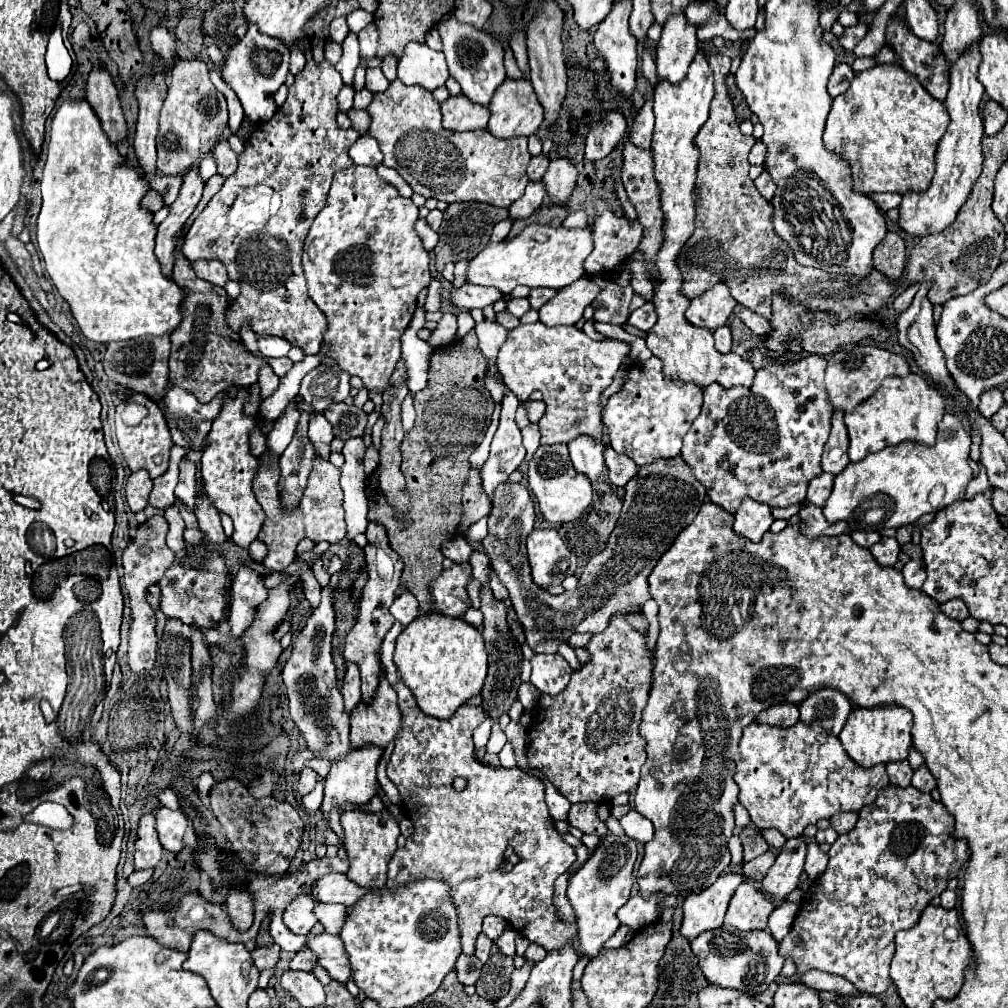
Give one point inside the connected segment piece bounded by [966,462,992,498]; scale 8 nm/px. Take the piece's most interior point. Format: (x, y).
(980, 484)

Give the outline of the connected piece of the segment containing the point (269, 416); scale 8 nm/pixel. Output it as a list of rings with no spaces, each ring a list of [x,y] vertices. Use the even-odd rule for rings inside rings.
[[[354,164],[348,170],[342,170],[340,174],[334,176],[326,206],[314,218],[314,224],[304,240],[304,254],[302,254],[308,294],[316,302],[316,306],[324,312],[328,320],[328,330],[324,334],[320,352],[306,356],[302,362],[296,362],[292,370],[284,378],[280,378],[278,390],[270,398],[262,400],[260,416],[264,416],[270,422],[276,420],[284,412],[286,404],[298,396],[300,380],[312,368],[320,366],[326,358],[336,360],[336,364],[346,374],[362,378],[366,390],[384,394],[390,376],[394,372],[394,366],[400,360],[400,338],[416,310],[416,296],[432,280],[428,268],[430,264],[428,250],[424,250],[422,240],[414,230],[416,220],[418,220],[418,208],[414,206],[414,202],[410,198],[402,198],[392,184],[384,182],[376,174],[376,168]]]

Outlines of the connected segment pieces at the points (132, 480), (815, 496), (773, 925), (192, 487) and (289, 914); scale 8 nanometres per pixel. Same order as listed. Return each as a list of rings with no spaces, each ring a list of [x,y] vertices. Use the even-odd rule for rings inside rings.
[[[138,470],[128,478],[124,494],[132,512],[140,512],[148,506],[150,490],[152,490],[152,478],[146,470]]]
[[[822,472],[816,478],[812,478],[808,484],[808,502],[822,508],[832,492],[832,482],[834,482],[834,474],[828,472]]]
[[[784,902],[778,908],[774,908],[774,912],[770,914],[768,930],[772,932],[772,936],[774,936],[776,942],[780,942],[788,934],[790,926],[794,922],[796,912],[798,912],[798,904],[792,904],[792,902]]]
[[[182,458],[180,482],[176,486],[176,500],[180,500],[190,512],[196,510],[196,466]]]
[[[298,896],[292,900],[292,904],[284,910],[284,924],[294,932],[294,934],[310,934],[310,928],[318,922],[314,916],[314,898],[312,896]]]

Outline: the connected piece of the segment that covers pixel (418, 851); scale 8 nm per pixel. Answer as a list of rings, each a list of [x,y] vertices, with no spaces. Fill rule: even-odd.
[[[398,680],[396,692],[398,706],[402,710],[402,730],[396,736],[396,746],[388,762],[388,778],[400,790],[406,816],[414,822],[414,834],[390,860],[386,888],[396,888],[398,884],[406,886],[424,878],[448,882],[452,902],[458,910],[460,944],[464,954],[474,954],[474,940],[480,934],[482,918],[488,914],[500,914],[530,942],[540,944],[546,950],[560,950],[566,940],[576,938],[576,926],[564,924],[556,918],[552,908],[552,892],[554,880],[576,862],[576,852],[554,830],[556,826],[544,800],[544,782],[526,774],[518,766],[492,770],[474,758],[472,732],[486,718],[482,706],[464,704],[452,718],[436,720],[422,714],[414,694],[402,684],[402,680]],[[458,776],[468,780],[468,786],[462,792],[456,792],[452,786]]]

